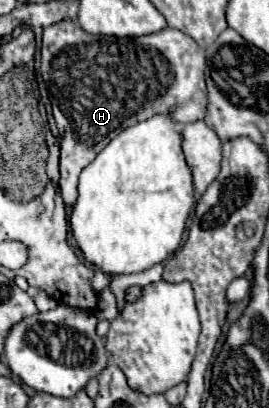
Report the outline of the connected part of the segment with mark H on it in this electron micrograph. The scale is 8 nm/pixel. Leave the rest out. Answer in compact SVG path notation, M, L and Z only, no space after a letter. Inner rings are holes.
M61 23L43 31L41 53L43 79L61 133L59 191L67 209L77 199L79 173L113 135L157 113L171 113L179 125L205 117L205 49L177 29L165 27L159 33L117 39L89 35L73 23Z

